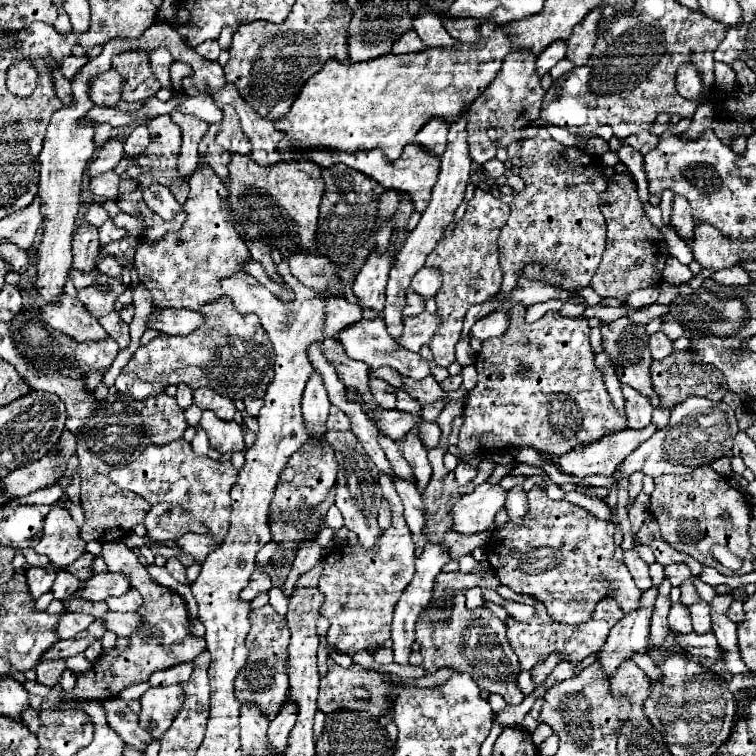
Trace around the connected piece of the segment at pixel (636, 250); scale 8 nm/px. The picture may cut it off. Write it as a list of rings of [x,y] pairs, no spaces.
[[[628,171],[614,173],[608,179],[608,187],[600,195],[600,209],[608,223],[608,241],[602,255],[602,263],[594,273],[590,287],[600,297],[614,297],[620,303],[626,303],[632,291],[654,287],[662,281],[662,269],[668,259],[666,237],[646,217],[644,205],[636,193],[634,179]]]

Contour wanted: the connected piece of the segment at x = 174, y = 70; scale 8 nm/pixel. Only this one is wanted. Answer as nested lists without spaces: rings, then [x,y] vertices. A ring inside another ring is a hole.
[[[172,61],[170,65],[170,81],[172,81],[172,91],[176,95],[184,95],[184,89],[182,89],[182,79],[188,77],[192,73],[192,67],[182,63],[182,61]]]

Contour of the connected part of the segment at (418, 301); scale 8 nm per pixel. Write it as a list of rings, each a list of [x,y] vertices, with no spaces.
[[[410,291],[402,313],[404,313],[404,315],[418,315],[418,313],[422,313],[422,311],[424,311],[424,301],[422,301],[422,297],[418,297],[418,293]]]

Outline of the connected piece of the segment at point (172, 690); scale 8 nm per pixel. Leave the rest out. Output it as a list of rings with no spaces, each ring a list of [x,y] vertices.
[[[180,685],[150,687],[142,695],[140,703],[140,727],[158,739],[172,725],[176,713],[182,709],[184,693]]]

